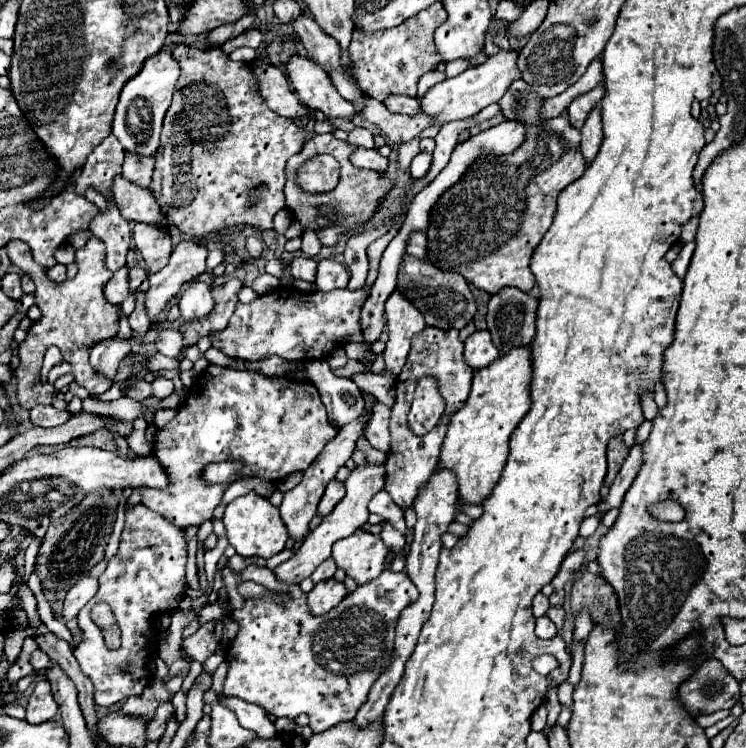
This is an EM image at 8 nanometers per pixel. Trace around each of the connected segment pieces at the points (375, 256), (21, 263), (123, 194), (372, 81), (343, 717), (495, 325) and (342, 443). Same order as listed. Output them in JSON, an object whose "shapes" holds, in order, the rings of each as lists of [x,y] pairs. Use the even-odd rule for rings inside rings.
{"shapes":[[[[400,212],[394,217],[396,224],[389,230],[387,234],[380,237],[378,240],[375,240],[367,248],[367,256],[369,260],[369,272],[366,279],[366,284],[370,284],[370,286],[374,284],[374,280],[376,280],[377,278],[379,262],[384,250],[386,249],[392,238],[398,232],[402,214],[403,213]]],[[[92,236],[82,250],[76,250],[76,264],[78,264],[76,278],[68,280],[68,282],[62,282],[62,284],[56,284],[56,286],[46,276],[46,268],[34,262],[32,252],[28,250],[28,246],[24,246],[24,242],[8,242],[6,252],[8,252],[10,262],[34,280],[38,308],[42,310],[42,318],[30,326],[30,330],[26,332],[26,338],[18,346],[20,366],[14,370],[18,381],[18,403],[28,410],[39,404],[52,404],[55,397],[54,386],[48,382],[42,383],[41,380],[36,380],[36,376],[42,368],[42,356],[44,356],[48,346],[60,348],[64,360],[72,364],[74,376],[84,376],[86,384],[90,384],[90,382],[94,384],[94,394],[106,392],[112,384],[106,382],[104,378],[100,378],[88,362],[88,348],[94,342],[116,336],[116,332],[118,332],[118,314],[116,314],[118,308],[108,304],[106,298],[104,298],[104,286],[112,278],[112,272],[104,266],[106,248],[104,248],[102,240]]],[[[120,174],[120,178],[116,178],[116,182],[112,186],[112,194],[114,194],[120,214],[126,220],[146,222],[146,224],[162,222],[160,208],[158,208],[154,196],[150,194],[150,190],[140,190],[140,186],[132,186],[132,182],[124,180],[122,174]]],[[[436,2],[428,10],[422,10],[420,14],[408,18],[408,22],[402,22],[400,26],[392,30],[378,30],[376,34],[364,34],[364,30],[354,28],[348,54],[352,60],[352,76],[356,78],[358,86],[368,96],[380,102],[384,102],[388,94],[416,96],[418,78],[434,70],[434,66],[442,62],[442,56],[436,52],[432,36],[434,36],[434,30],[446,18],[448,16],[446,16],[444,4]]],[[[392,552],[386,558],[386,570],[374,578],[372,582],[366,582],[358,586],[352,594],[348,594],[336,608],[322,616],[312,616],[306,604],[306,594],[300,590],[298,584],[286,584],[276,578],[276,574],[266,566],[246,564],[242,572],[236,572],[228,566],[220,570],[222,584],[226,588],[228,600],[232,604],[232,618],[240,622],[240,632],[234,638],[234,642],[228,648],[228,676],[224,680],[224,694],[236,696],[246,702],[258,704],[266,708],[274,716],[286,716],[296,718],[298,714],[310,716],[310,728],[312,732],[324,732],[330,726],[348,722],[354,718],[356,710],[366,702],[368,692],[372,684],[378,680],[378,676],[388,668],[392,650],[394,650],[394,630],[398,624],[400,612],[416,602],[418,588],[414,582],[410,582],[406,572],[390,572],[388,564],[392,562]],[[242,580],[254,580],[258,584],[268,586],[272,592],[288,592],[292,600],[286,606],[278,606],[272,600],[244,600],[238,594],[238,582]]],[[[504,288],[490,298],[486,322],[500,354],[532,342],[536,334],[536,310],[538,300],[518,288]]],[[[364,418],[364,420],[360,420],[360,422],[352,422],[352,424],[348,424],[348,426],[342,426],[342,428],[338,430],[338,436],[326,444],[324,452],[316,458],[316,462],[312,462],[312,466],[308,466],[308,470],[304,472],[302,482],[284,494],[284,502],[282,502],[282,506],[280,506],[280,516],[282,516],[282,522],[284,522],[290,538],[292,538],[296,544],[300,544],[300,542],[306,538],[306,534],[310,532],[308,524],[310,524],[310,520],[312,520],[314,514],[316,514],[316,506],[318,506],[318,500],[320,500],[322,494],[324,494],[326,484],[336,476],[338,468],[344,466],[346,460],[352,456],[352,452],[354,452],[354,442],[356,442],[356,438],[360,436],[360,432],[364,430],[364,426],[366,426],[368,420],[370,420],[370,418]]]]}

